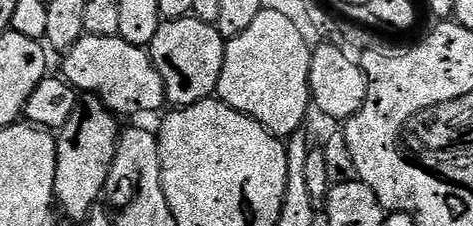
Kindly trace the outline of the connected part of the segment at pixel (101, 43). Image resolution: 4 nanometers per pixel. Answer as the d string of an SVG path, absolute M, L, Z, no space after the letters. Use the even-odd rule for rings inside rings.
M84 34L71 50L62 56L62 78L74 87L76 92L100 99L116 116L151 115L154 111L162 112L167 103L165 81L153 65L150 54L129 41L113 37L97 37Z

